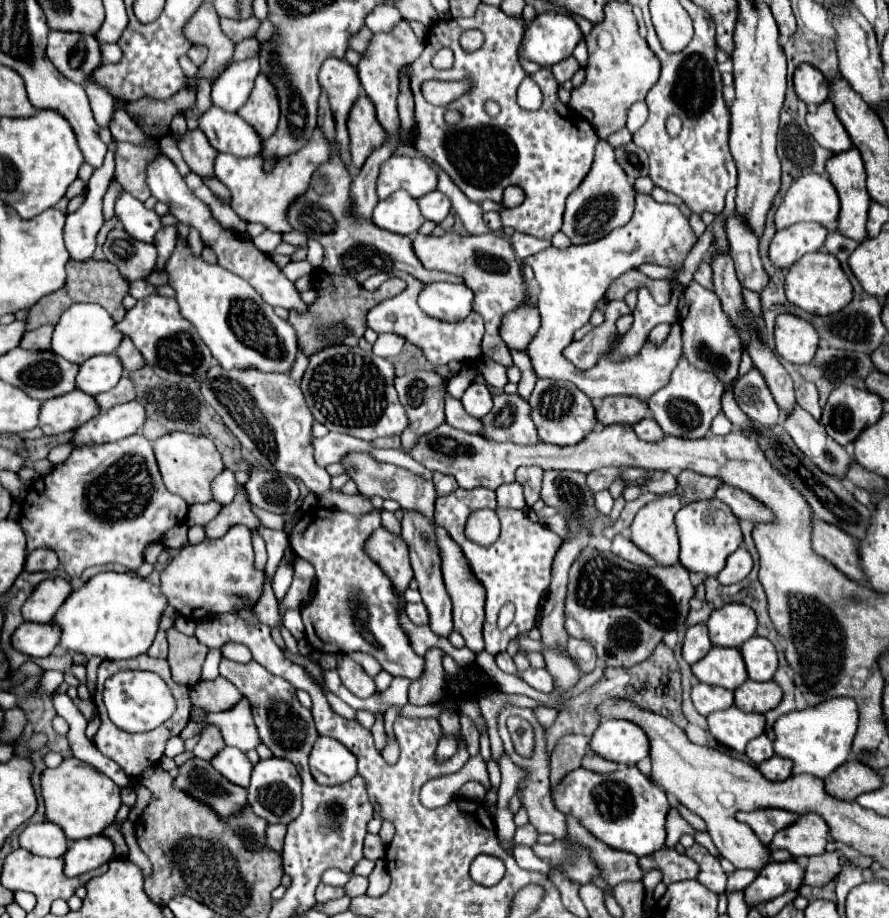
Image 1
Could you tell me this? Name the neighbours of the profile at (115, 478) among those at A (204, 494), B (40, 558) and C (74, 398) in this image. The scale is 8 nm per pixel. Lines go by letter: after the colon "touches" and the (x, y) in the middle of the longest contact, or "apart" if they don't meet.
A: touches (163, 480)
B: touches (51, 549)
C: apart

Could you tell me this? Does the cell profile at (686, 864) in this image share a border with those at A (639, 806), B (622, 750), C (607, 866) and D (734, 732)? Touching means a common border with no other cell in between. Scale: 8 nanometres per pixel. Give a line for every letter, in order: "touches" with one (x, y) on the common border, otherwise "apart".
A: touches (651, 853)
B: apart
C: touches (640, 866)
D: apart

